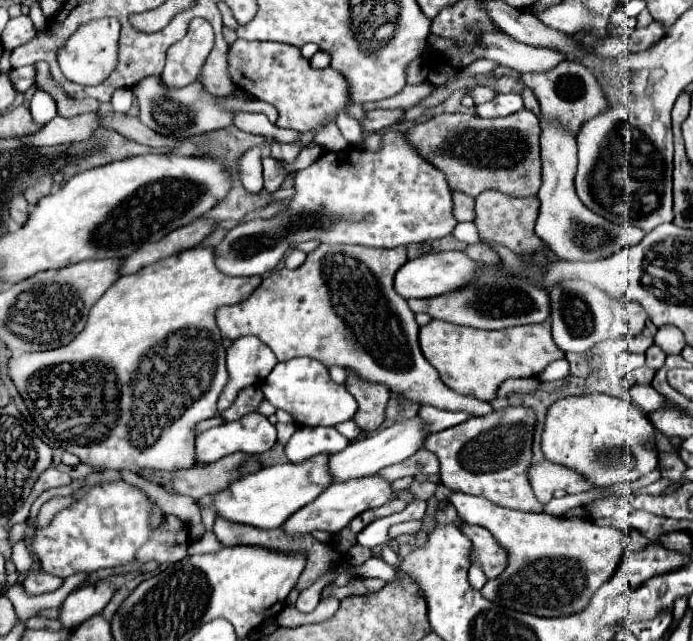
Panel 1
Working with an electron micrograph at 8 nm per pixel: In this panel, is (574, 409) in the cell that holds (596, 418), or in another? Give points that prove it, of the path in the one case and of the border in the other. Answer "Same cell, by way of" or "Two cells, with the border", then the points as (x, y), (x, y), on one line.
Same cell, by way of (585, 410)

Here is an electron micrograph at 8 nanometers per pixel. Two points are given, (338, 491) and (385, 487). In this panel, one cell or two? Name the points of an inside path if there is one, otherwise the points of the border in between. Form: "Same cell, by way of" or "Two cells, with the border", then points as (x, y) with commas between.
Same cell, by way of (361, 490)

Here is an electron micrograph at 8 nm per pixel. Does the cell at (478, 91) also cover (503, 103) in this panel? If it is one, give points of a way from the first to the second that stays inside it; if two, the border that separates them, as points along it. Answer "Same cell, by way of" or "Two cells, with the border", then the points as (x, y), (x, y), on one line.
Two cells, with the border (475, 105), (481, 105), (485, 104), (485, 102), (490, 102), (491, 100), (493, 100), (493, 98), (495, 98), (495, 96), (497, 96), (498, 93)

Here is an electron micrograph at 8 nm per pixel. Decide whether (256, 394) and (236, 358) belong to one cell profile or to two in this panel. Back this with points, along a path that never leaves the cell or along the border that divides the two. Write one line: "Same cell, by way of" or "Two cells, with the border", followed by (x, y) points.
Two cells, with the border (218, 413), (224, 412), (229, 408), (243, 388), (262, 387)

